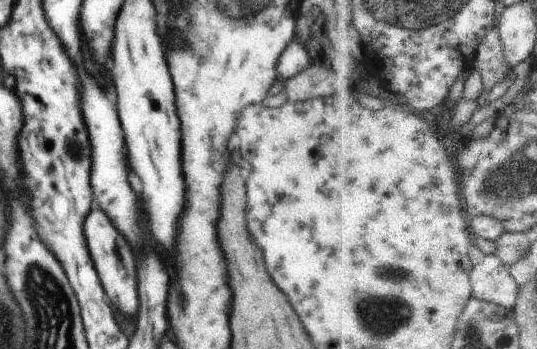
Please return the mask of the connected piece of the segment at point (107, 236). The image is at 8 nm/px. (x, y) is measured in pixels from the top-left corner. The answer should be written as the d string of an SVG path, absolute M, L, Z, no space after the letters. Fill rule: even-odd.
M95 208L95 210L91 209L85 217L84 235L90 257L95 265L97 274L99 274L98 277L101 280L103 290L107 294L107 298L111 298L113 306L117 310L121 310L123 314L135 316L137 314L137 306L139 306L137 268L135 268L135 258L133 258L133 252L131 252L127 240L117 232L117 228L113 226L113 222L99 208Z

